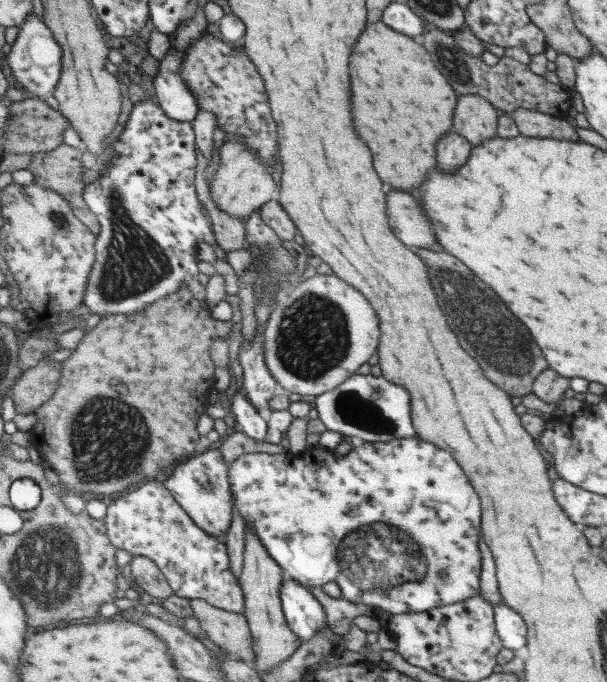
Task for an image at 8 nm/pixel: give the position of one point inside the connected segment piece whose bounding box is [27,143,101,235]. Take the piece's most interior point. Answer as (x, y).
(61, 170)

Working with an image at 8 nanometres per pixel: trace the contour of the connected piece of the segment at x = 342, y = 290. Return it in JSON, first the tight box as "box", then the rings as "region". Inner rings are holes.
{"box":[264,274,381,398],"region":[[[315,274],[279,299],[264,335],[266,362],[279,385],[317,398],[341,387],[369,362],[381,330],[379,316],[357,288],[335,274]]]}

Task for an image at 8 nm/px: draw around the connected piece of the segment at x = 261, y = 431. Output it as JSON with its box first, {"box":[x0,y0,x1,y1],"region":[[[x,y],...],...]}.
{"box":[230,389,268,441],"region":[[[245,389],[233,392],[230,410],[235,415],[237,427],[241,432],[257,441],[267,439],[268,422],[261,418],[257,407],[246,396]]]}

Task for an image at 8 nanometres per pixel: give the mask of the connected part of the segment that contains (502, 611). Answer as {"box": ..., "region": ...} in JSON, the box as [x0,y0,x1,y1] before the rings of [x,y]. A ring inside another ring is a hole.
{"box":[496,602,528,650],"region":[[[504,602],[496,606],[496,630],[504,641],[504,646],[511,650],[519,650],[527,646],[528,629],[519,612]]]}

